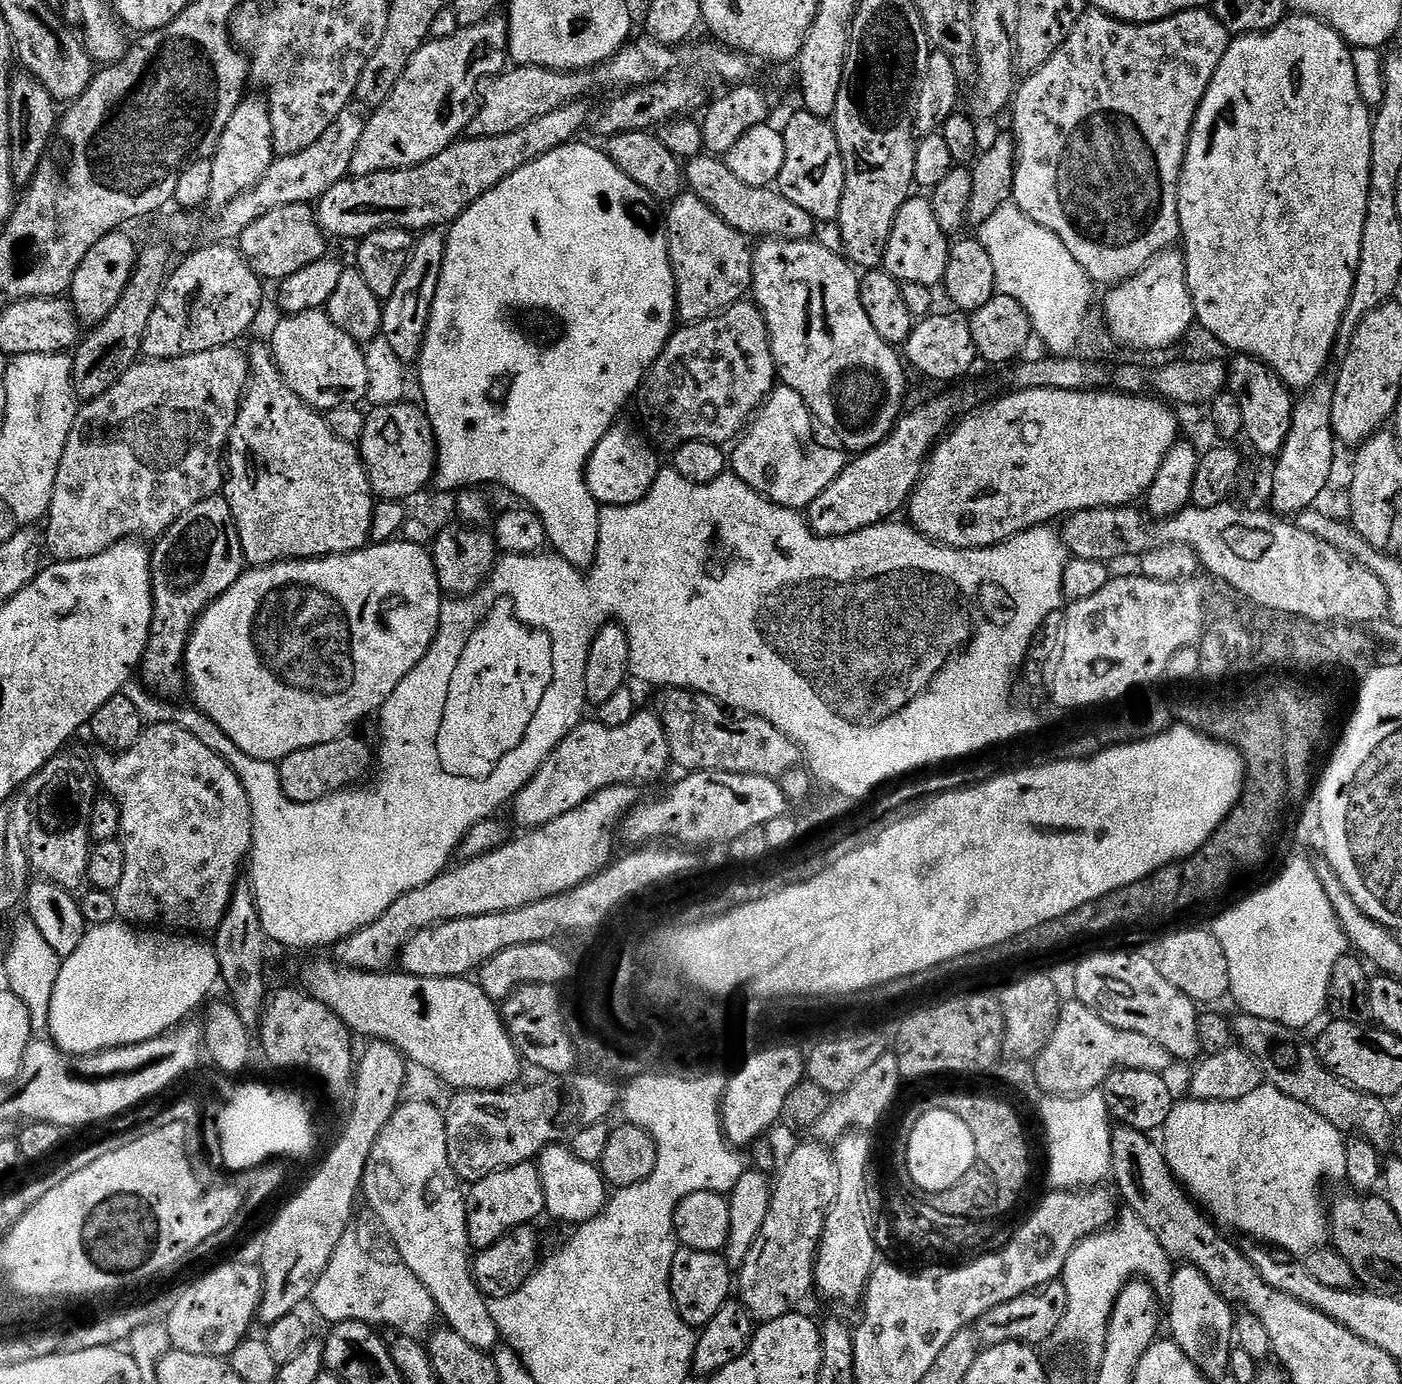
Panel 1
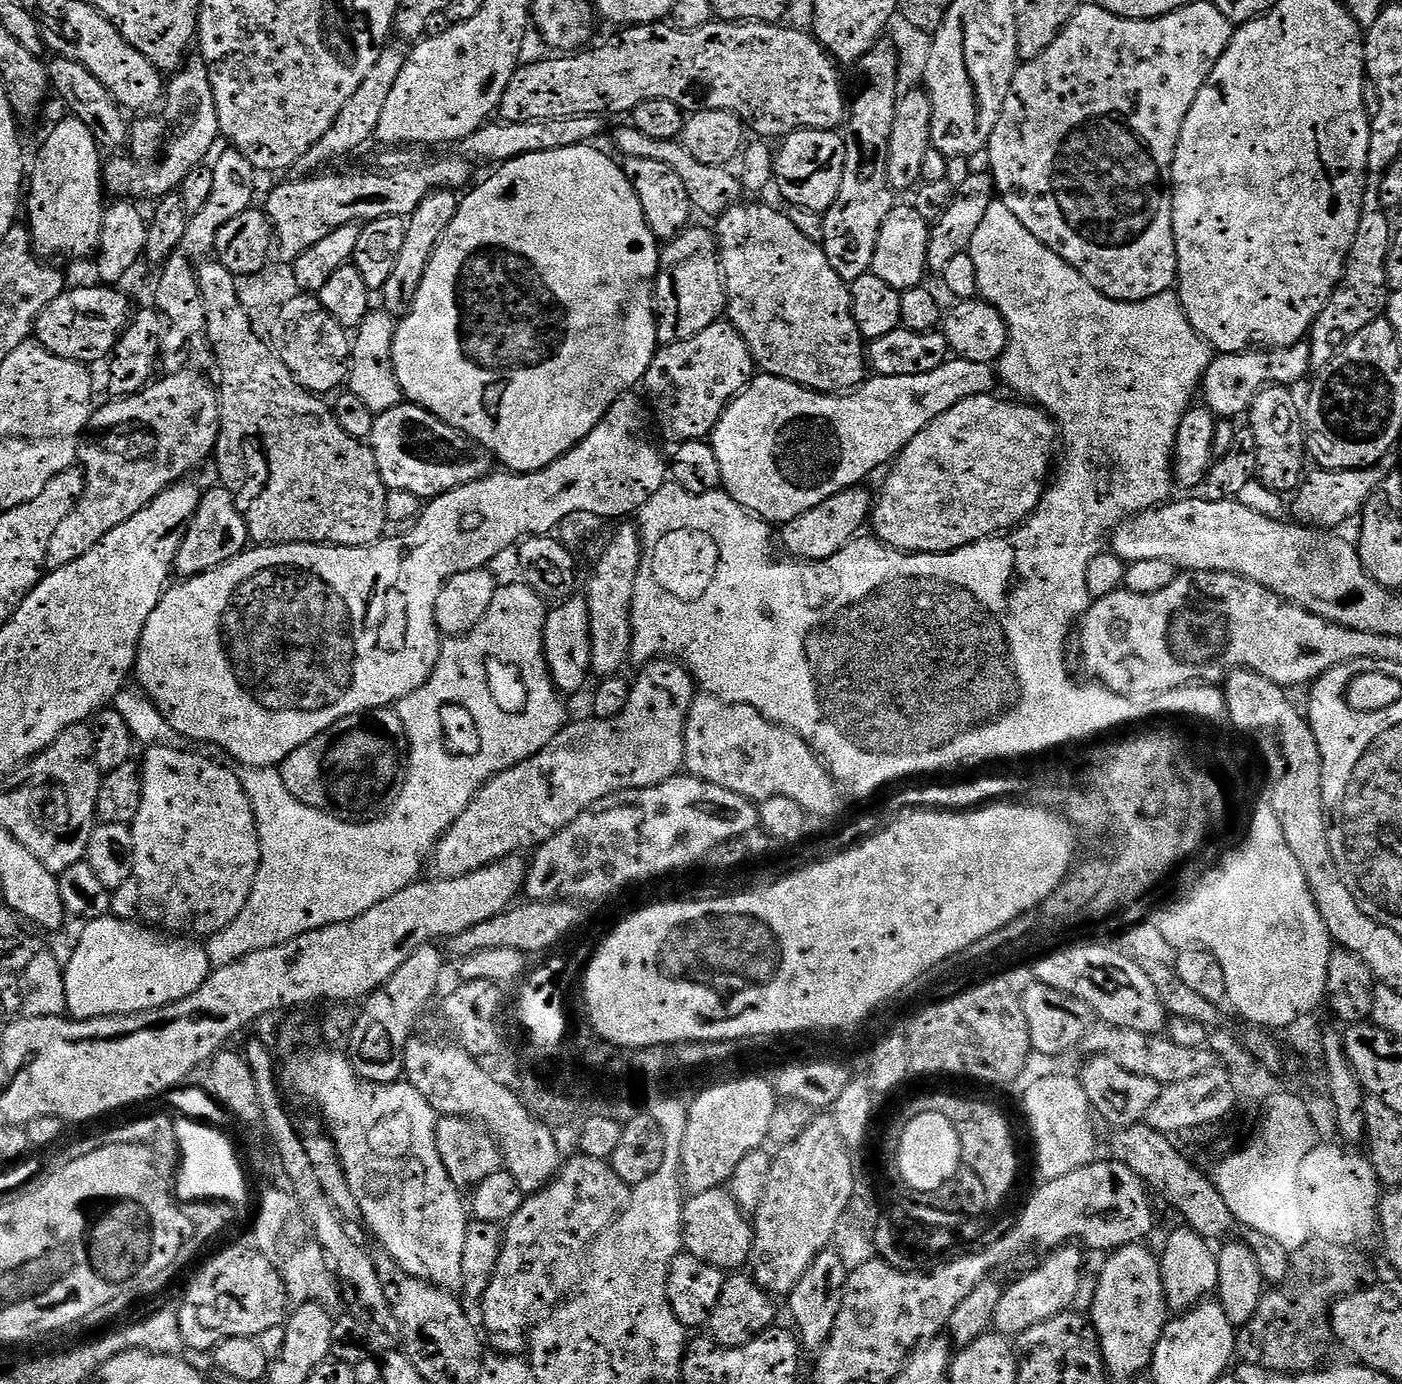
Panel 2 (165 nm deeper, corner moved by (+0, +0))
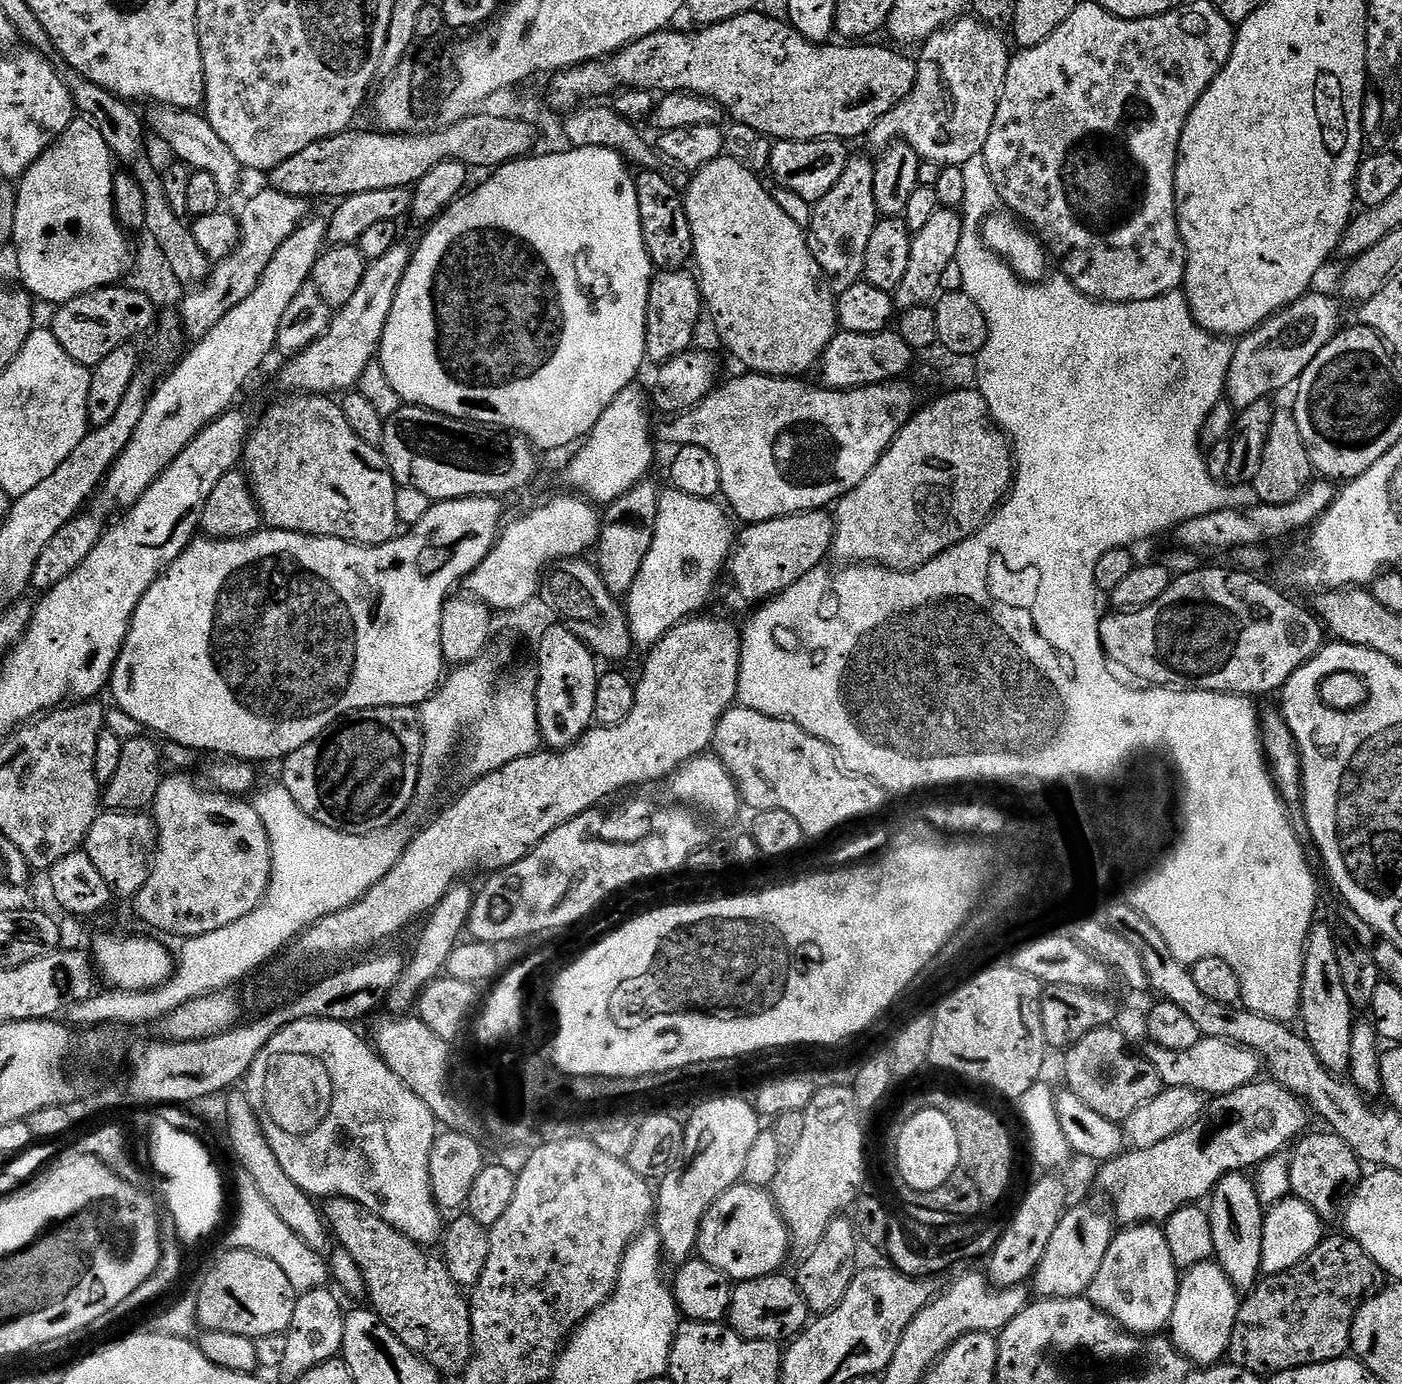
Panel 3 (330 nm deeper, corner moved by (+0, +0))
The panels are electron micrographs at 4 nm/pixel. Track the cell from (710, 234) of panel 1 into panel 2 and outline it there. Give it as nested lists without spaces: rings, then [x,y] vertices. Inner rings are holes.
[[[689,226],[660,249],[660,269],[654,281],[656,338],[661,345],[694,338],[706,326],[725,315],[724,275],[720,272],[720,254],[715,235],[704,228]]]

